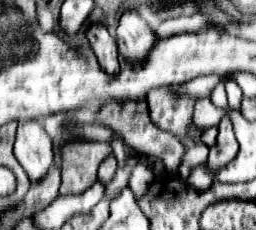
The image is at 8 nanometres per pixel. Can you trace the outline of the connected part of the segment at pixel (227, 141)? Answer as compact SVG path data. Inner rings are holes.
M224 118L220 122L220 134L218 134L218 140L216 144L210 148L210 156L208 156L208 168L210 170L220 170L224 168L238 152L238 140L232 132L232 124L228 118Z

